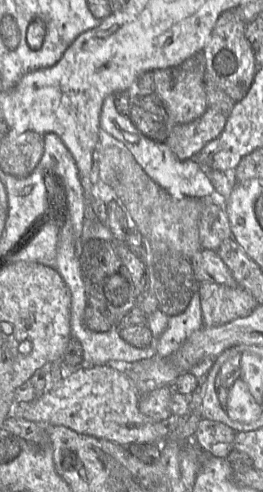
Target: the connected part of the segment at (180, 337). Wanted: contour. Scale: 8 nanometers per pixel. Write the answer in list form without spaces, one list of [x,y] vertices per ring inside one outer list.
[[[196,291],[182,313],[169,317],[167,327],[157,340],[157,355],[161,358],[172,356],[202,326],[200,295]]]

